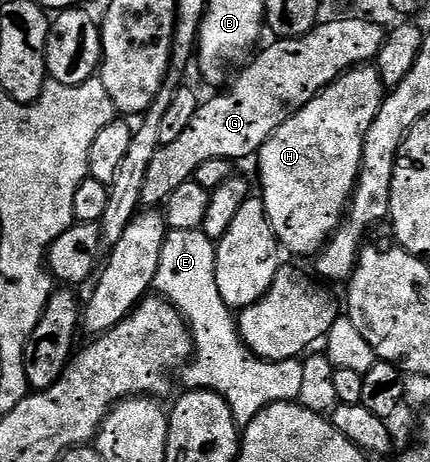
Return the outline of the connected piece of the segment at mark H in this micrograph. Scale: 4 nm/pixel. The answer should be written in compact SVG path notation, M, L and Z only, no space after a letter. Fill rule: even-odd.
M366 64L363 66L354 66L352 70L341 74L327 89L321 91L312 98L308 104L299 112L295 112L295 116L291 116L287 121L273 133L267 141L261 145L259 153L256 155L257 170L261 173L261 191L259 197L265 204L265 211L269 217L271 228L277 233L278 243L282 247L285 246L293 254L310 254L316 256L325 248L326 242L333 237L333 233L337 231L338 226L342 225L343 219L346 217L353 192L357 188L357 180L361 177L361 161L363 160L363 148L365 147L365 137L371 128L371 124L375 120L375 116L379 112L381 103L385 101L387 88L381 83L381 77L377 71L376 65Z

